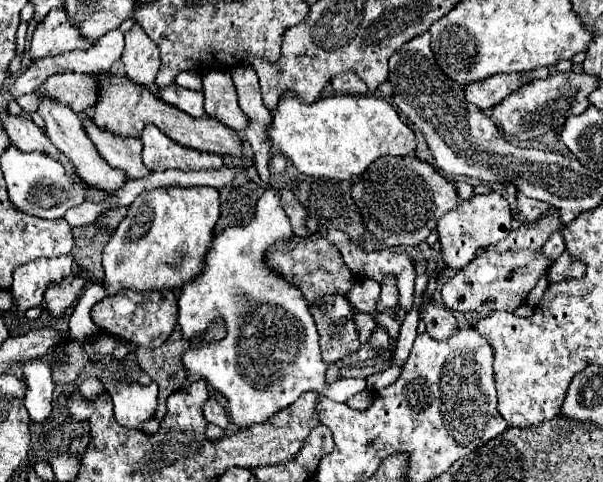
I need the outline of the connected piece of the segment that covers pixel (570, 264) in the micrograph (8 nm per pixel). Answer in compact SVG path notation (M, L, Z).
M563 252L555 264L549 268L549 282L555 284L559 280L569 280L569 278L583 278L585 276L585 264L577 258L573 258L569 252Z

